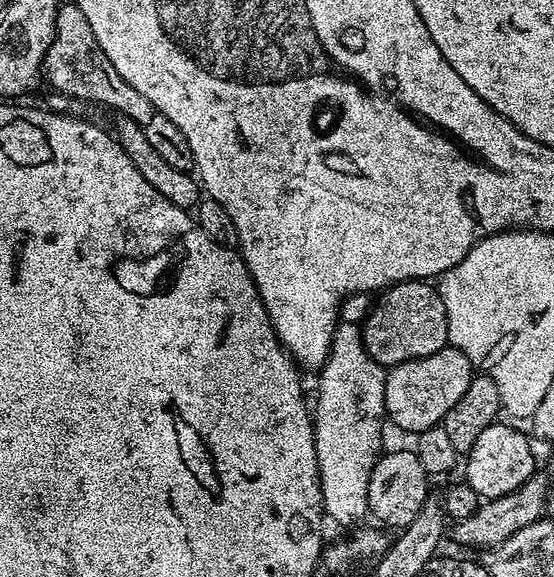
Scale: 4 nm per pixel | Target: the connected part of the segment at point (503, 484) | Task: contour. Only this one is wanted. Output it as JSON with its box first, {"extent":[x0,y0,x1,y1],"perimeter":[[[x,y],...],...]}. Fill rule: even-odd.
{"extent":[465,422,537,500],"perimeter":[[[496,422],[487,427],[477,437],[477,442],[473,442],[471,449],[465,453],[465,460],[467,460],[465,483],[483,500],[492,500],[516,492],[530,476],[536,475],[537,472],[535,456],[531,453],[532,441],[528,433],[518,432],[517,429],[503,423]]]}

